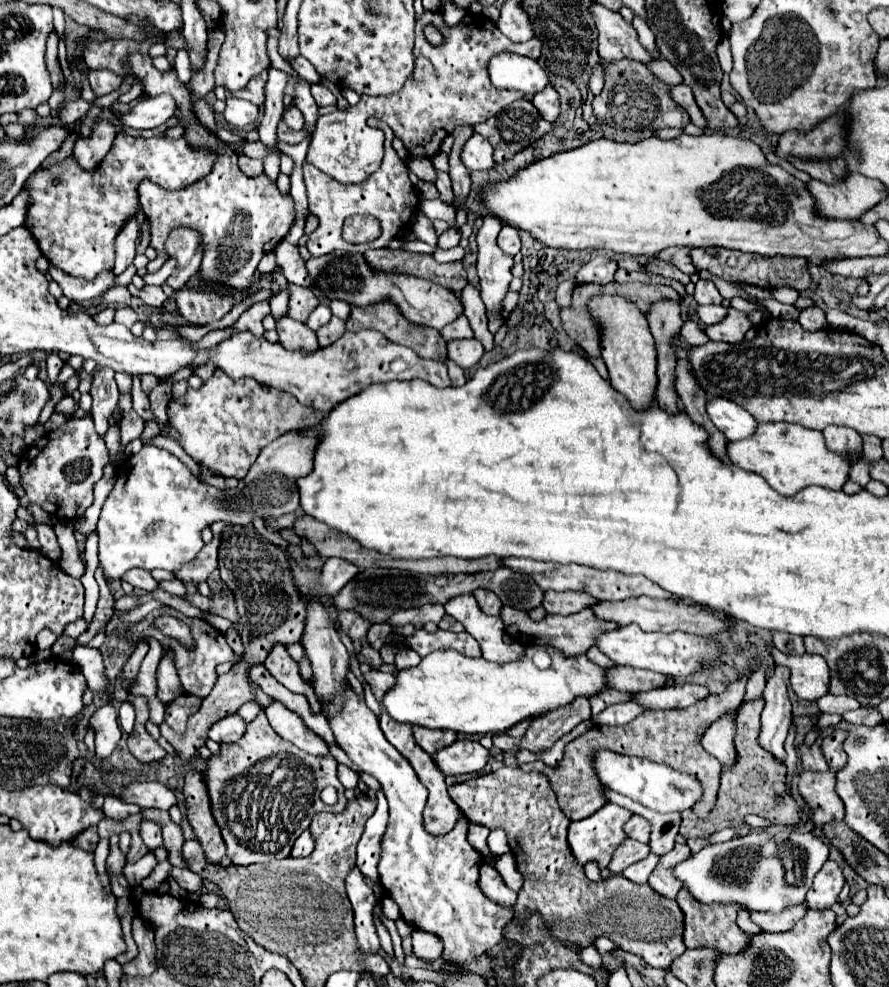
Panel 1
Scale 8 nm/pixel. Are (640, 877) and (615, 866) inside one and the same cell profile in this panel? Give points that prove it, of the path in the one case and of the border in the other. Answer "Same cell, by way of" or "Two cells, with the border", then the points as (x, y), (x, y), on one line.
Two cells, with the border (621, 875), (630, 864), (643, 860), (651, 853)

